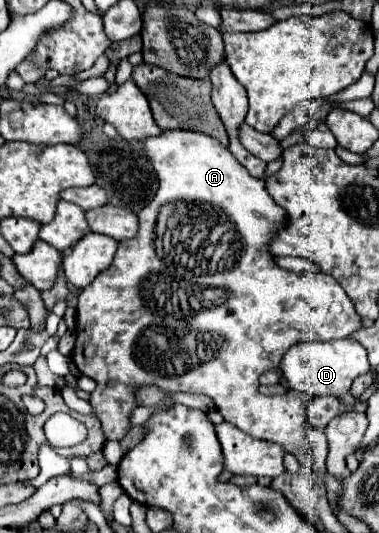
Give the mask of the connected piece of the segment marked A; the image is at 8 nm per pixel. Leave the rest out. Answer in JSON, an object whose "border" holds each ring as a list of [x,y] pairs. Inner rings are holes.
{"border":[[[168,130],[156,138],[146,138],[144,150],[152,160],[152,166],[160,180],[156,198],[138,214],[140,230],[136,238],[122,240],[118,244],[112,266],[100,272],[96,280],[80,292],[76,308],[76,346],[72,358],[76,368],[96,382],[96,390],[90,394],[90,404],[102,424],[104,438],[122,440],[132,428],[130,414],[138,406],[136,392],[142,386],[156,386],[166,394],[204,394],[214,400],[216,410],[220,410],[224,420],[234,424],[242,432],[260,440],[276,442],[286,452],[298,454],[300,458],[308,456],[308,452],[314,450],[312,442],[306,438],[306,406],[310,404],[310,396],[306,398],[306,394],[298,391],[295,394],[295,390],[287,391],[284,396],[262,396],[258,392],[258,376],[270,368],[278,368],[288,348],[302,340],[348,338],[352,332],[360,330],[362,324],[360,316],[354,310],[354,304],[346,294],[340,294],[336,300],[338,308],[334,310],[334,288],[342,286],[332,276],[290,272],[274,262],[268,246],[272,238],[284,228],[286,212],[266,192],[264,180],[252,178],[248,170],[218,140],[198,132]],[[172,280],[190,282],[192,290],[196,290],[196,296],[202,302],[202,308],[198,312],[192,312],[190,316],[178,316],[178,310],[170,300]],[[150,326],[174,328],[178,332],[212,332],[222,338],[222,344],[214,358],[188,368],[182,376],[178,376],[174,368],[166,368],[164,362],[168,362],[168,358],[160,358],[158,330],[150,330]]]}

